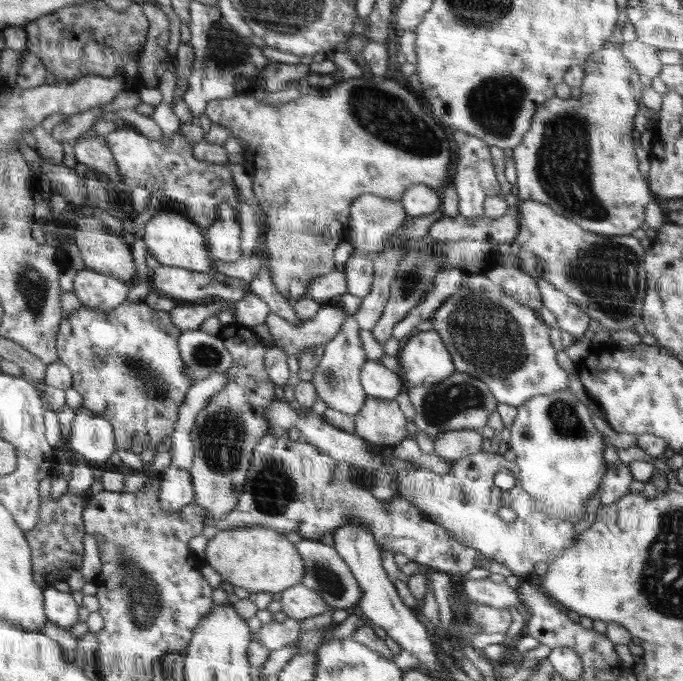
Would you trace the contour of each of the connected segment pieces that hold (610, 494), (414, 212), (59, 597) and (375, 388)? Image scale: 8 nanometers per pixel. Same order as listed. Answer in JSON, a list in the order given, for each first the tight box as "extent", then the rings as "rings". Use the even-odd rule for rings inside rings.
[{"extent":[598,461,633,506],"rings":[[[620,461],[609,466],[606,474],[604,474],[604,478],[602,478],[600,488],[598,488],[601,505],[608,506],[608,504],[614,504],[622,496],[631,493],[630,483],[633,480],[629,464],[626,464],[626,462]]]},{"extent":[399,184,441,218],"rings":[[[413,184],[407,188],[407,191],[404,191],[399,201],[402,203],[405,213],[416,218],[432,214],[440,207],[441,195],[440,192],[425,184]]]},{"extent":[43,586,78,631],"rings":[[[54,586],[43,590],[44,612],[47,620],[69,631],[78,622],[78,604],[71,593],[61,592]]]},{"extent":[359,359,404,399],"rings":[[[367,359],[362,365],[359,379],[368,397],[394,399],[404,389],[399,371],[386,368],[380,360]]]}]

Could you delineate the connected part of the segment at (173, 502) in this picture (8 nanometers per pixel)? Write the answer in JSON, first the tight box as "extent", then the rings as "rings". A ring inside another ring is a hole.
{"extent":[158,464,194,514],"rings":[[[171,464],[158,477],[160,478],[158,502],[164,514],[176,514],[193,503],[194,488],[189,470],[182,470]]]}

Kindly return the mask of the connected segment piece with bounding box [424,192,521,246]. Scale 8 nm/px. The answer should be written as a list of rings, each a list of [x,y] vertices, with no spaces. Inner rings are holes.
[[[509,193],[505,196],[508,212],[500,218],[490,218],[486,215],[467,219],[462,215],[454,218],[443,216],[439,218],[424,236],[434,241],[492,241],[496,246],[500,243],[511,243],[518,232],[520,225],[517,223],[517,210],[521,199]]]

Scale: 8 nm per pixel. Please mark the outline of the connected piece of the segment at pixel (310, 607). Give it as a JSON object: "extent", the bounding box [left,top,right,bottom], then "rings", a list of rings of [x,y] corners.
{"extent":[280,583,334,621],"rings":[[[302,583],[283,590],[280,594],[280,604],[282,605],[282,612],[287,617],[301,621],[334,610],[325,600],[320,598],[315,590]]]}

